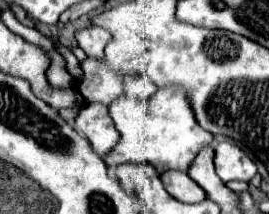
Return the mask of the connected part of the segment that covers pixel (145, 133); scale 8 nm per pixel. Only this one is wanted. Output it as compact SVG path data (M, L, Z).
M159 88L149 104L121 96L109 106L109 112L121 134L117 146L103 158L109 168L119 164L151 164L157 174L165 170L187 172L195 160L195 144L211 142L211 134L197 124L181 88Z

